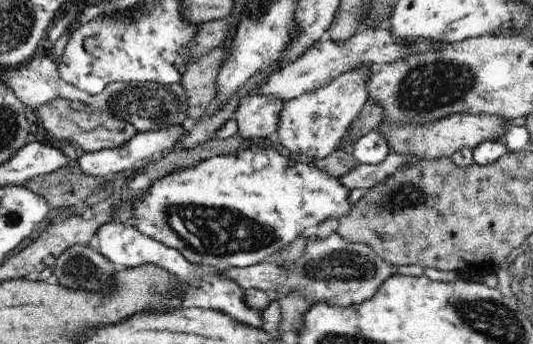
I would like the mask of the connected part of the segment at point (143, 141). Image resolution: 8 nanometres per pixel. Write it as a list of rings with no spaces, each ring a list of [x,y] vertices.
[[[171,127],[159,131],[139,131],[129,143],[113,150],[87,153],[80,152],[75,164],[83,173],[91,176],[108,177],[110,174],[130,170],[139,164],[171,150],[181,136],[185,136],[185,127]]]

